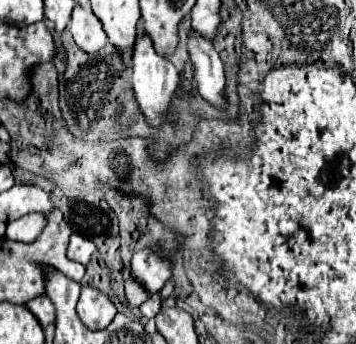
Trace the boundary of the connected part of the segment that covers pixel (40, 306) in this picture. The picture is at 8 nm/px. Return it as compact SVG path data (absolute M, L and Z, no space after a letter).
M45 296L43 298L33 298L25 306L37 316L37 320L41 322L43 328L47 328L49 324L55 322L55 306L51 304L49 298L45 298Z

